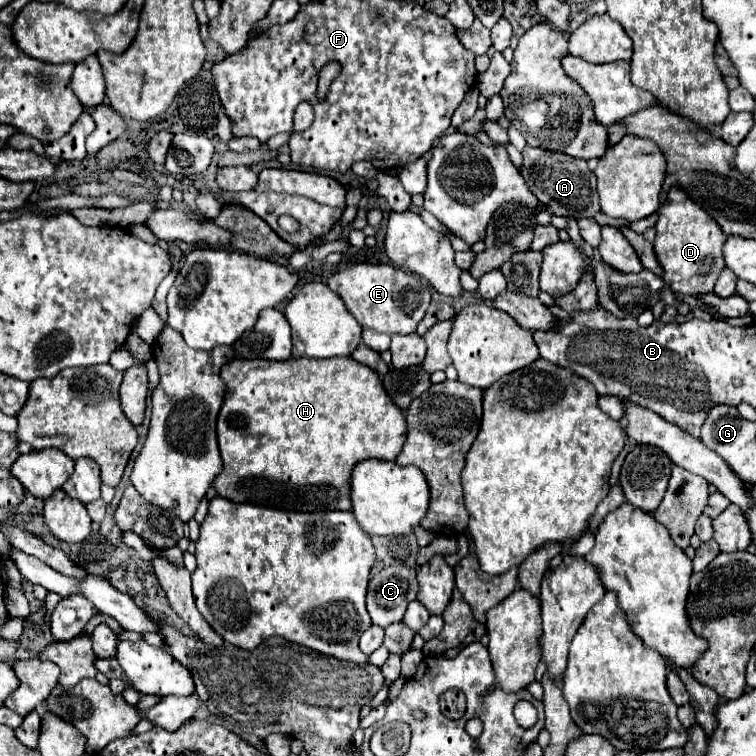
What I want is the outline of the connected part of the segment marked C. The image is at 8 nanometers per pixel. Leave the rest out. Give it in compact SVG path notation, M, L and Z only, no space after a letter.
M388 566L380 570L368 584L368 614L372 624L376 626L390 626L400 622L406 606L416 600L418 582L416 570L406 566Z

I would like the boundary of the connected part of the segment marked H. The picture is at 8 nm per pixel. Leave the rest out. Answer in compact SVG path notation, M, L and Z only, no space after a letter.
M342 356L342 358L328 358L328 360L316 360L316 358L288 358L282 362L270 362L270 360L246 360L246 358L234 358L232 362L222 366L220 372L222 380L226 382L226 398L222 404L222 410L218 414L218 444L220 454L224 462L224 470L214 480L214 488L222 498L228 498L232 502L248 502L258 504L266 508L278 508L278 510L300 510L300 512L320 512L320 510L352 510L350 504L350 476L358 462L366 458L380 458L380 460L396 460L398 452L402 450L406 442L406 416L404 412L390 400L386 390L382 388L382 378L372 368L366 368L364 364L358 364L354 358Z

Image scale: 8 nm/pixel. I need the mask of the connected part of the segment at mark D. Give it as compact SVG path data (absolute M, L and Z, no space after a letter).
M672 186L668 192L666 204L660 208L660 218L656 222L656 240L654 250L660 266L664 268L664 280L678 294L700 294L712 292L714 284L724 268L722 246L726 234L718 228L716 220L704 210L698 208L678 186Z

